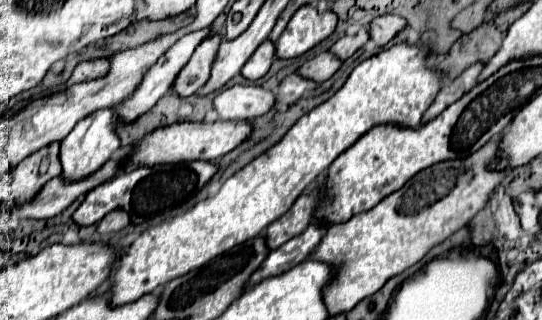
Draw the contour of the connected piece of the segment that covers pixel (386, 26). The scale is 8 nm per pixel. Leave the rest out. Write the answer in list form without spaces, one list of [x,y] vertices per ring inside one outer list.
[[[380,16],[376,20],[372,20],[370,24],[370,36],[376,42],[376,46],[386,46],[400,30],[406,28],[406,20],[400,16]]]

